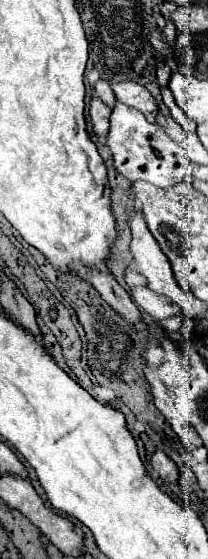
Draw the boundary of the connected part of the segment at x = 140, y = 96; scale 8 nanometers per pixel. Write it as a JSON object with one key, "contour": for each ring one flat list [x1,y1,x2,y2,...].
{"contour":[[121,81,121,83,113,85,113,91,115,91,115,95,117,95,117,99,121,103,139,109,147,117,149,123,155,123,157,103,155,103,151,93,143,85,133,83,133,81]]}

